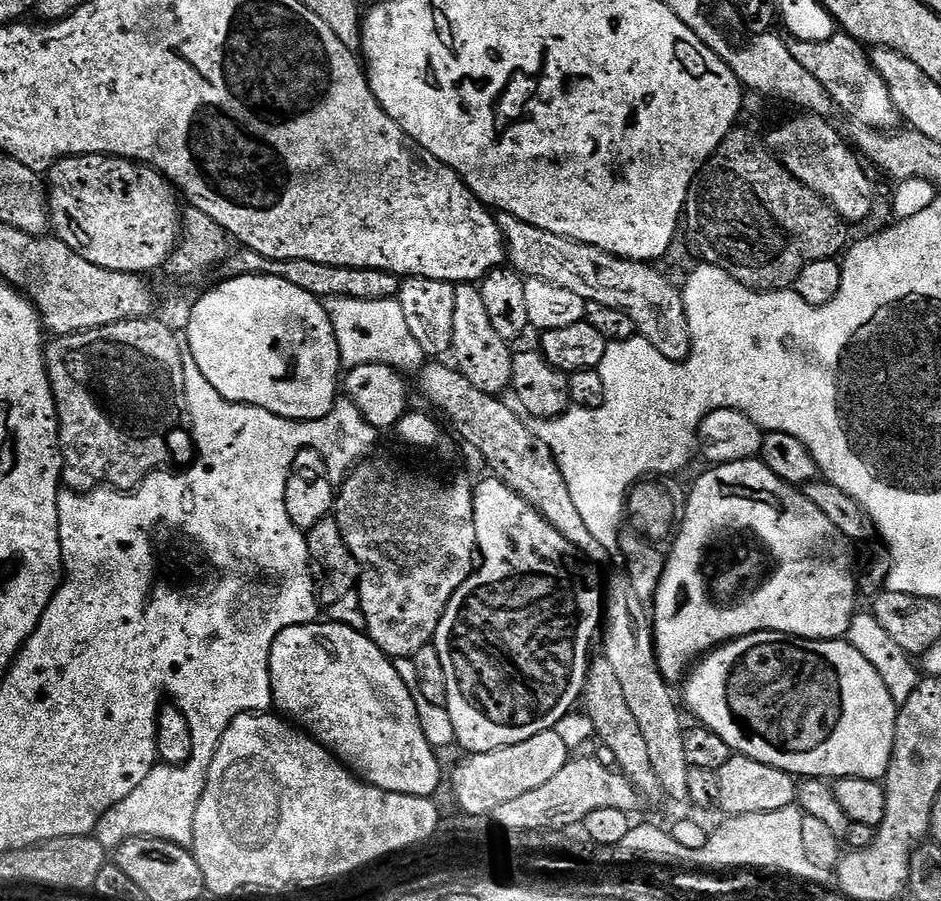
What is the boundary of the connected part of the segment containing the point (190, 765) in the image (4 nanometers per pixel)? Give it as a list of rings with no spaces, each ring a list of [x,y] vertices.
[[[194,741],[194,750],[184,764],[165,764],[157,762],[146,774],[146,779],[118,806],[106,810],[98,822],[94,833],[96,841],[105,850],[115,850],[124,839],[146,838],[162,839],[191,849],[194,842],[194,816],[198,814],[198,802],[208,785],[208,771],[212,753],[204,752],[200,741]]]

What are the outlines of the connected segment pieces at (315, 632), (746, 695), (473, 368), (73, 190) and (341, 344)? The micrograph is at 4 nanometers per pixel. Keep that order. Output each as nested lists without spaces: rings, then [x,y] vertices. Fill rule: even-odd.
[[[313,622],[290,626],[278,634],[278,638],[272,644],[270,650],[270,678],[272,679],[272,702],[285,717],[291,718],[301,729],[307,730],[321,744],[327,746],[355,775],[359,776],[366,784],[373,784],[375,788],[381,788],[384,792],[394,794],[406,794],[407,796],[435,797],[440,788],[440,764],[436,761],[437,749],[426,742],[426,734],[422,734],[422,722],[418,718],[418,710],[414,706],[414,698],[402,682],[402,678],[395,669],[393,661],[385,656],[384,651],[377,646],[364,632],[352,629],[348,625],[331,622]]]
[[[755,632],[737,640],[730,640],[727,644],[722,644],[719,648],[707,653],[691,669],[684,686],[685,701],[683,700],[683,703],[686,708],[686,703],[688,703],[689,710],[700,718],[699,723],[703,727],[714,730],[714,734],[718,734],[718,738],[722,738],[732,748],[733,753],[749,756],[758,762],[766,762],[766,766],[774,766],[797,778],[843,778],[849,776],[850,778],[883,781],[884,777],[888,775],[888,763],[892,757],[892,747],[894,746],[898,705],[891,697],[885,682],[882,682],[878,670],[847,639],[804,640],[801,636],[787,636],[781,632]]]
[[[479,283],[457,284],[454,290],[454,338],[452,339],[451,359],[454,366],[478,390],[491,396],[507,393],[512,386],[513,345],[498,330],[494,330],[490,322],[490,313],[486,310],[486,302],[482,302]]]
[[[68,156],[52,165],[46,187],[55,235],[94,266],[149,274],[167,265],[181,239],[182,204],[177,189],[149,164],[111,156]]]
[[[327,298],[323,305],[336,335],[341,361],[348,368],[363,364],[389,364],[397,370],[405,370],[425,363],[422,346],[418,346],[418,338],[410,332],[399,299],[368,302],[358,298]]]

